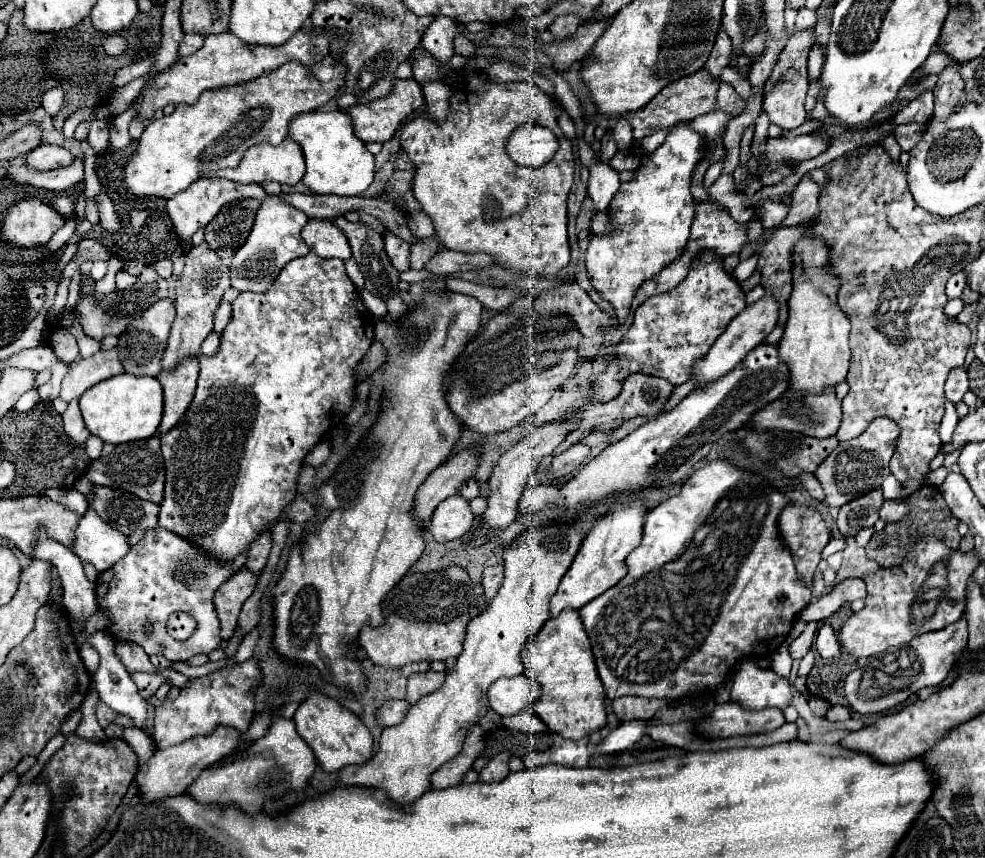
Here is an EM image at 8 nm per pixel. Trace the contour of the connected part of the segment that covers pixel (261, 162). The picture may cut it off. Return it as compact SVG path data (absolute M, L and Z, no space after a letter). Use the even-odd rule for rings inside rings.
M284 140L278 146L256 144L248 148L242 156L242 162L234 170L220 170L214 176L222 176L242 184L262 184L262 182L280 182L294 186L302 180L304 160L302 150L292 140Z

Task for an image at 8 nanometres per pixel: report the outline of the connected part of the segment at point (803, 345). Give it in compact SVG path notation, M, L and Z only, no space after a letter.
M802 238L794 246L794 290L788 300L790 316L784 336L778 342L778 356L788 364L790 372L788 392L824 392L826 388L836 388L848 374L850 322L836 306L840 284L832 272L824 270L826 262L828 246L820 240Z

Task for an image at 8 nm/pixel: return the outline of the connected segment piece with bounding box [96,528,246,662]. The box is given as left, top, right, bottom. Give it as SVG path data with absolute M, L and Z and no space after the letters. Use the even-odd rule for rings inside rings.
M164 528L148 530L146 536L136 546L132 546L132 550L126 554L126 558L118 560L110 570L106 570L98 576L98 582L96 582L98 604L100 604L100 608L110 610L110 614L112 614L112 620L106 626L108 632L112 632L112 636L116 636L120 640L140 644L146 650L146 654L162 652L162 656L168 658L170 662L186 662L188 658L192 658L196 654L210 654L222 642L220 620L216 616L212 596L224 580L228 580L234 572L238 572L244 566L244 560L246 560L246 552L242 552L232 564L214 564L214 560L210 560L202 550L194 548L188 540L182 540L180 536L176 536ZM172 612L190 612L190 616L194 616L198 620L198 626L190 638L176 640L168 634L166 620ZM146 624L152 626L150 634L146 634L146 630L144 630Z

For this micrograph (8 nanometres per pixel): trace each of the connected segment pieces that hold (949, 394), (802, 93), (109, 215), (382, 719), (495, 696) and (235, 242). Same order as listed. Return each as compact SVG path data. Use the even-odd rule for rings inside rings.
M954 368L954 372L948 374L944 392L946 392L946 398L948 398L952 404L962 402L962 396L968 392L968 374L966 374L964 368L958 368L958 370Z
M814 28L794 32L788 38L786 48L780 54L780 58L764 86L764 112L768 114L772 124L776 124L784 130L798 128L806 120L804 98L806 98L806 90L808 90L808 52L814 42L812 38L814 38Z
M102 186L102 192L100 192L100 196L98 196L98 208L100 208L100 224L102 224L108 232L116 232L116 230L120 228L120 222L118 222L114 204L110 202L104 186Z
M386 700L378 710L376 710L376 722L386 728L386 726L396 726L404 720L410 704L406 700Z
M526 676L514 678L500 678L488 688L490 708L500 716L514 716L520 714L528 704L538 698L540 688Z
M252 198L230 202L204 228L204 238L218 258L230 258L246 242L258 208L260 202Z

